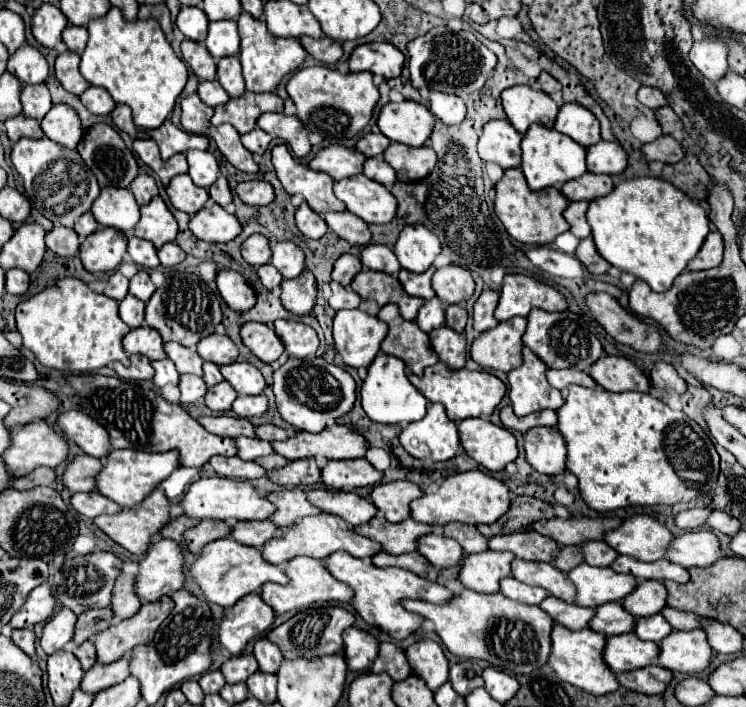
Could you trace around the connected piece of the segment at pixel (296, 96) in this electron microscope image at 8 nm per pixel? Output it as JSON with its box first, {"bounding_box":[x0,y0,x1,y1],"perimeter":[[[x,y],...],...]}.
{"bounding_box":[287,65,379,143],"perimeter":[[[323,65],[299,69],[293,73],[287,83],[287,93],[297,107],[297,117],[301,123],[309,131],[323,135],[329,143],[345,143],[347,139],[359,135],[369,123],[373,107],[379,101],[379,91],[373,85],[373,75],[369,71],[343,75],[337,69]]]}

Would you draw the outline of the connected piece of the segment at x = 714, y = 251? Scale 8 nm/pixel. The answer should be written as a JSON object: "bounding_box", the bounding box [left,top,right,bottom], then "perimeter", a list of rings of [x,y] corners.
{"bounding_box":[689,233,723,271],"perimeter":[[[709,233],[705,237],[703,247],[699,249],[699,253],[689,261],[689,269],[691,271],[699,271],[699,269],[713,269],[721,263],[723,259],[723,239],[721,233]]]}

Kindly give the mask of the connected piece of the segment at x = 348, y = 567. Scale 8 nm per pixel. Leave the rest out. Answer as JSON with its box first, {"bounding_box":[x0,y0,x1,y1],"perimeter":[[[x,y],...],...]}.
{"bounding_box":[323,551,453,639],"perimeter":[[[345,551],[339,553],[331,553],[327,559],[323,559],[325,569],[339,581],[347,583],[353,589],[353,599],[351,605],[353,609],[373,627],[379,627],[381,631],[385,631],[387,635],[395,637],[395,639],[405,639],[407,635],[411,635],[419,625],[421,625],[421,615],[417,613],[409,613],[401,607],[399,599],[427,599],[433,603],[445,603],[453,597],[453,593],[445,587],[441,587],[439,583],[433,581],[425,581],[419,575],[413,575],[411,571],[405,571],[401,567],[385,567],[379,569],[373,563],[365,561],[365,559],[357,559],[351,557]]]}

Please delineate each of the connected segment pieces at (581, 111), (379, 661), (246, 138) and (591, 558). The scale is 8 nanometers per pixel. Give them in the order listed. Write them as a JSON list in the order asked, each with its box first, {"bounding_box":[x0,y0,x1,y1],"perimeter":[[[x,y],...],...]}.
[{"bounding_box":[555,103,601,147],"perimeter":[[[565,103],[563,107],[559,107],[555,129],[569,135],[583,147],[589,147],[601,139],[599,121],[579,103]]]},{"bounding_box":[371,643,411,681],"perimeter":[[[381,643],[379,655],[371,667],[373,673],[389,673],[393,681],[403,681],[411,675],[411,667],[405,659],[403,649],[393,643]]]},{"bounding_box":[241,127,271,153],"perimeter":[[[257,127],[257,129],[253,129],[251,133],[245,133],[245,135],[241,137],[241,143],[243,143],[251,153],[265,153],[267,145],[271,143],[271,135]]]},{"bounding_box":[579,541,617,567],"perimeter":[[[587,541],[587,543],[581,543],[579,547],[583,551],[587,565],[609,567],[609,563],[613,563],[613,559],[617,557],[617,553],[613,549],[609,549],[605,541]]]}]

